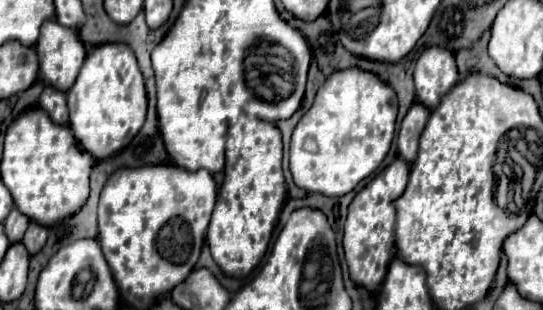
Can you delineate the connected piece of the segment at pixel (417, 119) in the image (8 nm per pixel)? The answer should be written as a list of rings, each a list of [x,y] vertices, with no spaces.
[[[413,104],[407,116],[401,122],[399,136],[397,136],[397,146],[399,146],[399,156],[407,162],[413,164],[417,158],[417,144],[421,136],[421,128],[425,128],[425,120],[429,118],[429,110],[423,104]]]

